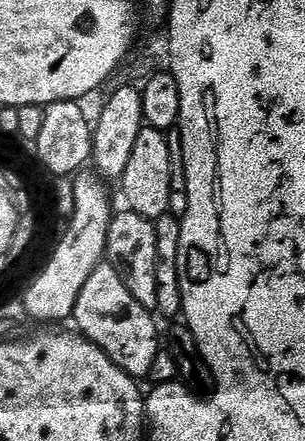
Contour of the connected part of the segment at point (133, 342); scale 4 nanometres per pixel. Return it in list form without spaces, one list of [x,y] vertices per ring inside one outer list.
[[[105,261],[98,264],[94,273],[90,273],[86,285],[82,285],[82,293],[78,293],[74,324],[76,323],[75,330],[94,345],[98,345],[98,349],[102,349],[106,357],[114,361],[114,365],[121,367],[133,379],[144,381],[148,379],[150,365],[154,365],[154,357],[162,349],[162,335],[160,331],[156,332],[156,323],[152,320],[152,315],[153,312],[147,307],[138,305],[138,301],[134,301],[134,296],[130,294],[130,289],[122,285],[122,277],[118,277],[118,269],[114,269]]]

